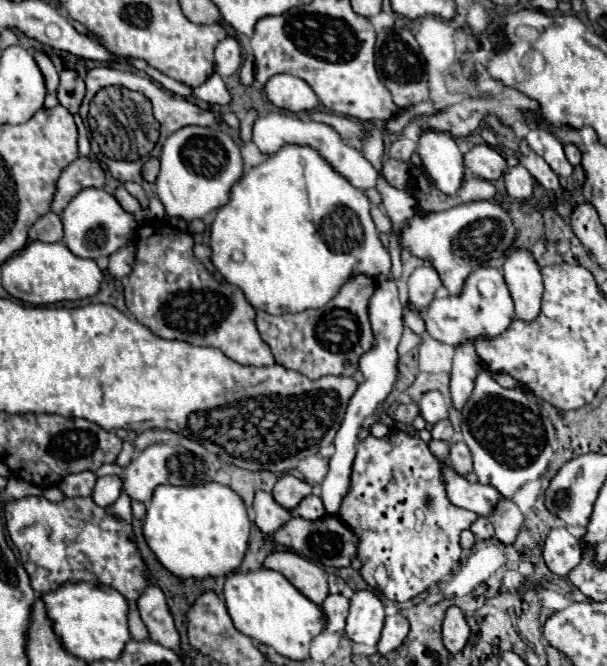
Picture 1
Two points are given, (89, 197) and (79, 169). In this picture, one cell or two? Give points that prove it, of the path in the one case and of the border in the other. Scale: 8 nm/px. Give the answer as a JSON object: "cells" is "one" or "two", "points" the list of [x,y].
{"cells":"two","points":[[61,217],[68,202],[78,192],[89,187],[103,188]]}

